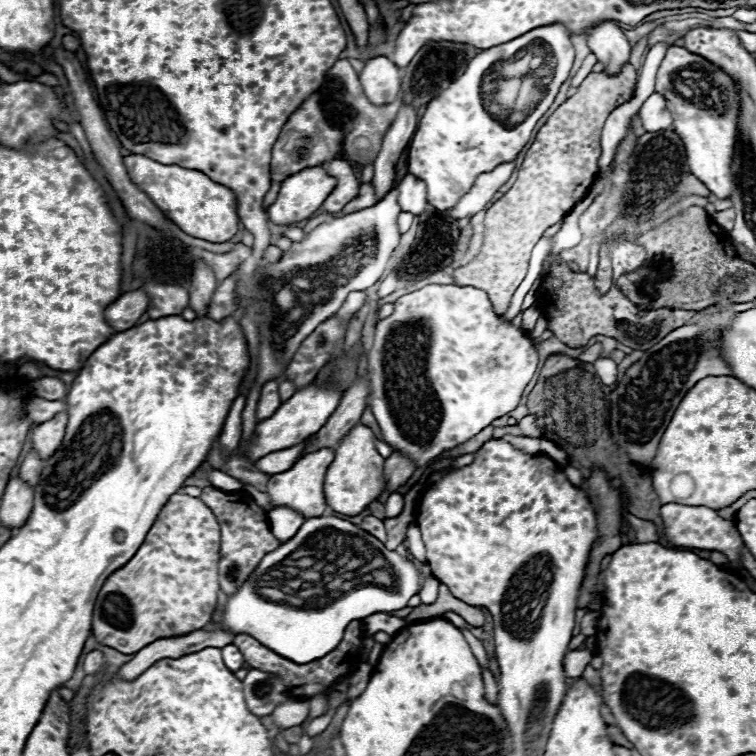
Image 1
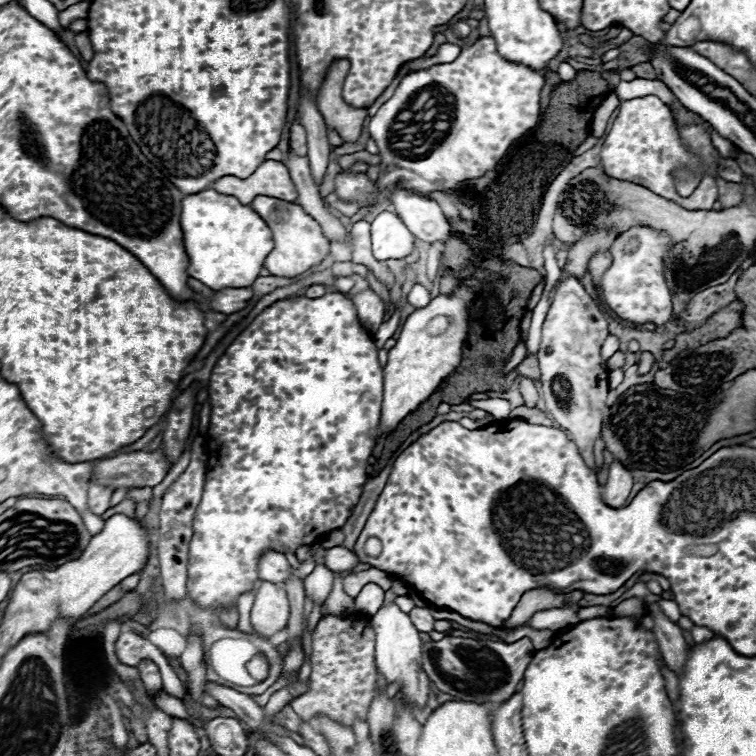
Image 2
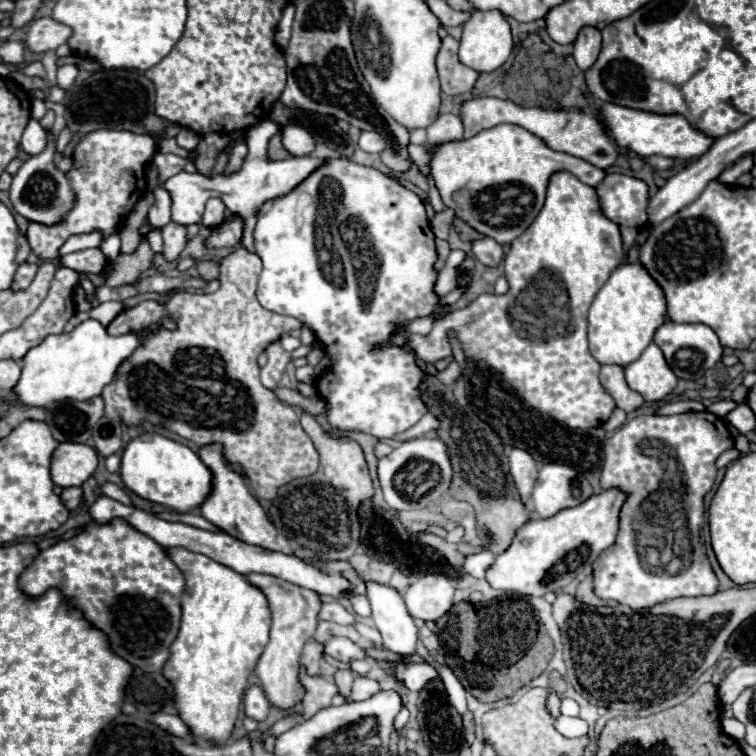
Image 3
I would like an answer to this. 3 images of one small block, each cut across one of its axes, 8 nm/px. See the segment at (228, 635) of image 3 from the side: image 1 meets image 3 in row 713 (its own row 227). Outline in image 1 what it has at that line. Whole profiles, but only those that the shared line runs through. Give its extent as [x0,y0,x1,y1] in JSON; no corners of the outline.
[123,154,238,242]

